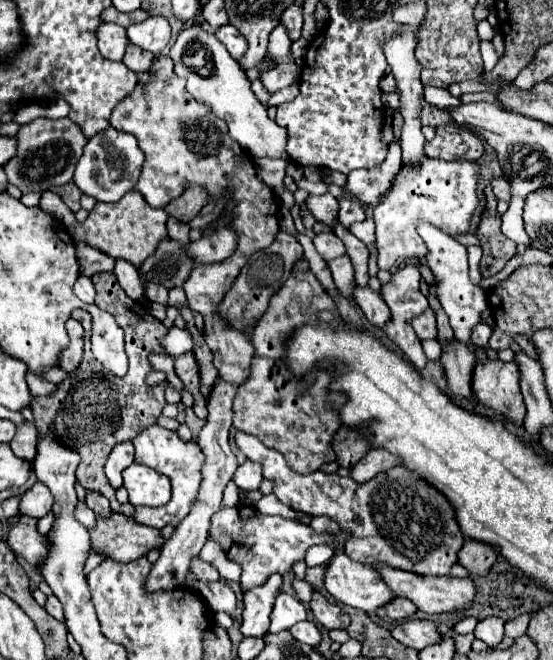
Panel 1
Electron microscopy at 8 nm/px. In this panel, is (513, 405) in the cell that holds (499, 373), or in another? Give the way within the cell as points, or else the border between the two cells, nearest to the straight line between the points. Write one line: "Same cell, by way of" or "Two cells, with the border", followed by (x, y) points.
Same cell, by way of (508, 389)

